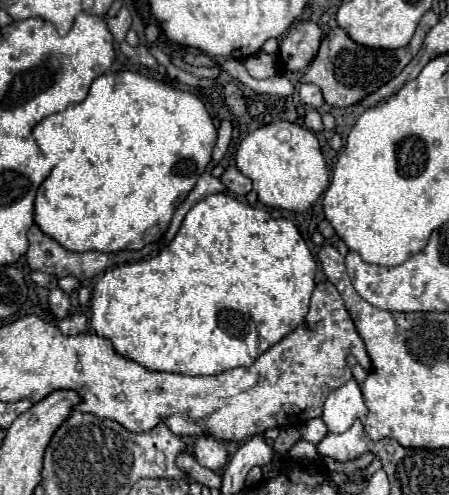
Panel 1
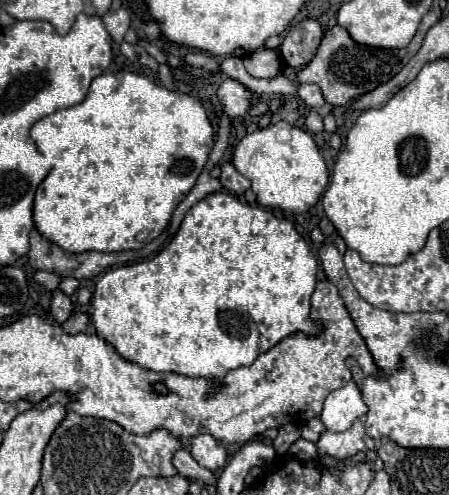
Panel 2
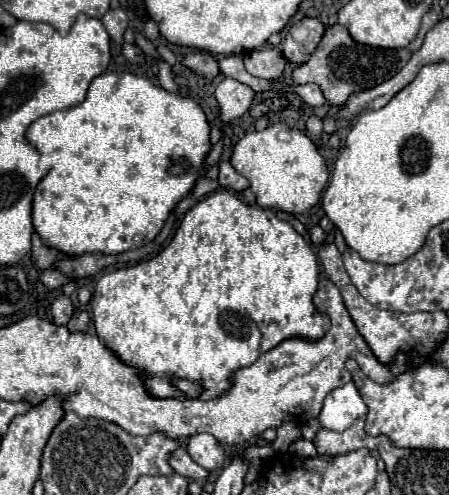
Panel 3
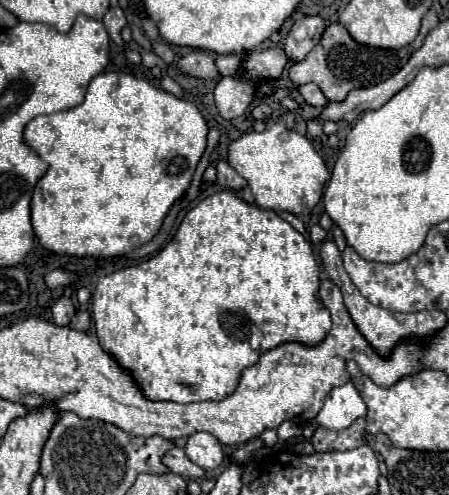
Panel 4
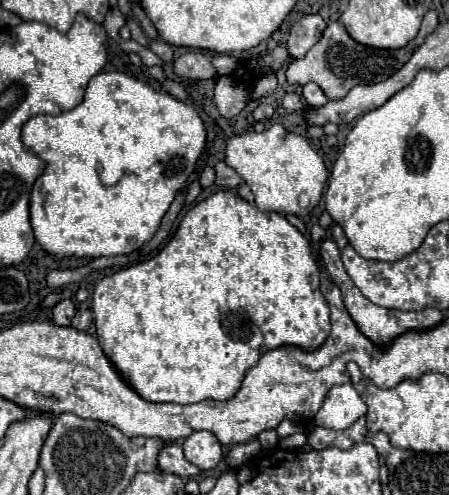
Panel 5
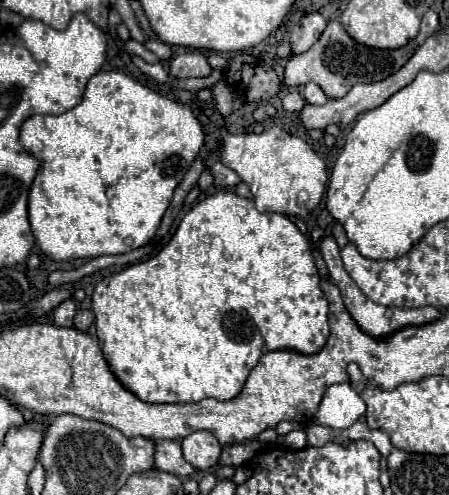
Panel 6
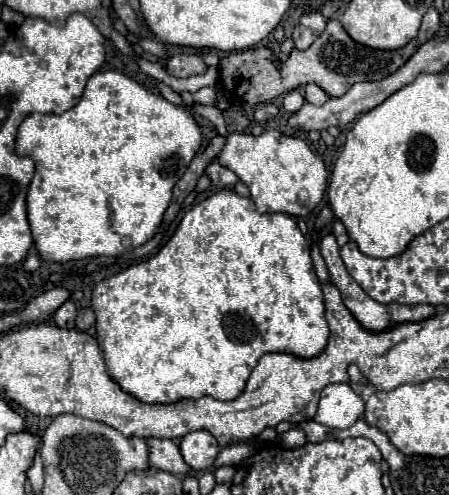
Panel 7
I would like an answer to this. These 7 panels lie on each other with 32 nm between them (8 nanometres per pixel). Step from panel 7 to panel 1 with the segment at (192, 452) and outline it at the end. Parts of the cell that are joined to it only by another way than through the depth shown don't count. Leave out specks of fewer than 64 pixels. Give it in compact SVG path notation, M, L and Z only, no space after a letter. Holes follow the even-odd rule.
M198 436L198 440L194 442L194 454L200 466L210 468L214 472L222 470L224 464L228 462L228 450L224 446L222 440L214 438L214 436Z

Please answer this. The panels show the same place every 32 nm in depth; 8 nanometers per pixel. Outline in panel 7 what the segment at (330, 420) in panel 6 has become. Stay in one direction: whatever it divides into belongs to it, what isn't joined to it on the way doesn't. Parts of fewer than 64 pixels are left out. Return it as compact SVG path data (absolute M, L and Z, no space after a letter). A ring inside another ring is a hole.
M330 384L324 388L314 420L334 430L350 428L364 414L364 400L350 384Z

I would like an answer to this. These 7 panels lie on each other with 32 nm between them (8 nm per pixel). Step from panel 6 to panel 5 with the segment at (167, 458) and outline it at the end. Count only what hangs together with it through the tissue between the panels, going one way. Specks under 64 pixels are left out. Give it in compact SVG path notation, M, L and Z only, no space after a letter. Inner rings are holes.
M168 444L160 452L158 462L160 462L162 470L172 472L172 474L176 474L180 478L198 478L202 474L200 468L196 468L192 462L186 460L186 456L182 452L182 446L178 446L178 444Z

